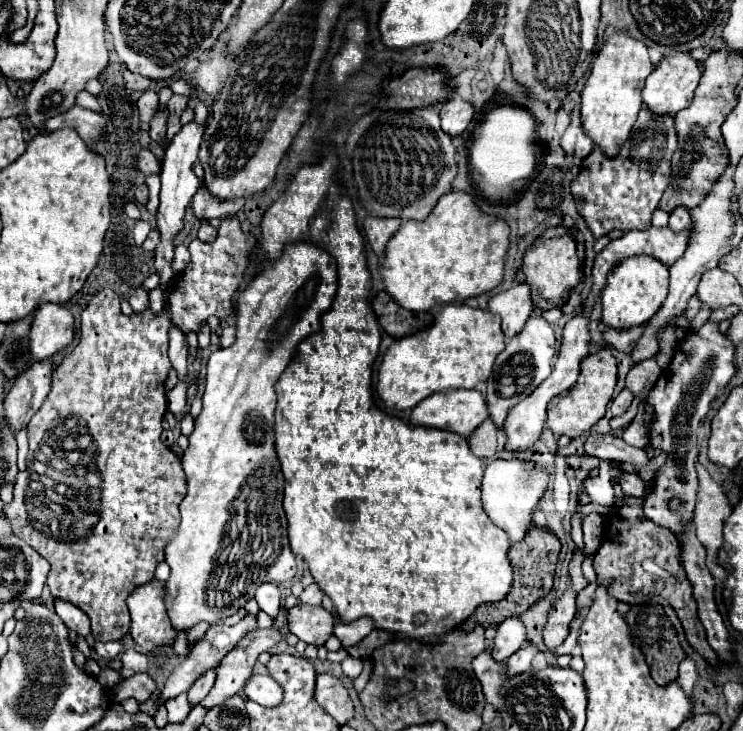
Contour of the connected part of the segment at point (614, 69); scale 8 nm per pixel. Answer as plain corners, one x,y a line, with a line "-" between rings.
626,29
616,31
606,39
598,51
592,73
586,79
582,91
582,125
592,141
602,147
608,157
618,153
618,147
628,139
632,125
636,123
638,111
642,109
642,89
646,77
652,73
648,49
640,39
634,39

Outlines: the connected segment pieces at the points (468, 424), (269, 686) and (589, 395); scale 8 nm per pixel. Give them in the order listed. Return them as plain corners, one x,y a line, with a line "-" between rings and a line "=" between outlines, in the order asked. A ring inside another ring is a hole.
456,389
456,393
434,393
426,397
412,409
410,423
468,437
488,417
490,411
480,391
=
257,662
253,673
244,687
244,693
250,701
262,705
262,707
278,707
284,699
284,689
276,685
276,681
270,677
266,666
=
602,347
598,353
584,357
580,363
578,381
568,391
560,393
558,397
554,397
548,403
548,421
546,423
552,429
552,433
568,435
574,439
574,437
580,437
586,431
590,431
590,427
604,417
606,405
612,399
612,393
616,389
616,381
618,381
616,373
618,373
616,359
608,347

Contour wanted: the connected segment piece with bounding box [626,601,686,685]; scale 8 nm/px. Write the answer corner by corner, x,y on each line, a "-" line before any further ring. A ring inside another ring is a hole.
650,601
650,603
640,603
640,605
632,605
632,609
626,613
626,621
630,625
632,631
632,639
636,641
636,645
644,651
646,663
650,667
652,679
658,685
666,685
668,681
674,681
678,677
678,663
686,657
684,649
680,647
678,635
674,625
670,623
668,615
664,613
664,607

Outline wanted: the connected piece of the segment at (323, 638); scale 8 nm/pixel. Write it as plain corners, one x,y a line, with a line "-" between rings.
294,605
288,609
290,631
306,643
324,645
334,629
334,617
324,607

